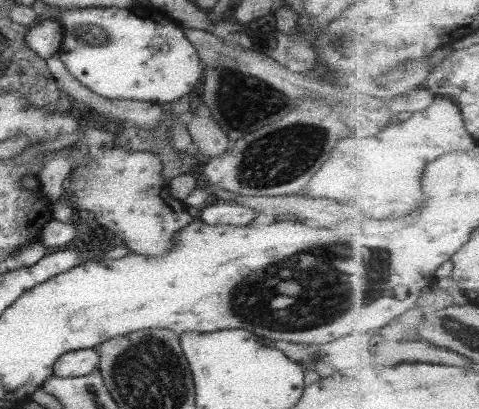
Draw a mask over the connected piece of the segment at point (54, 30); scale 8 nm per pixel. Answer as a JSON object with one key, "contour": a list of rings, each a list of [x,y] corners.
{"contour":[[[42,20],[37,26],[29,29],[25,34],[25,45],[39,55],[41,59],[47,61],[54,56],[63,39],[63,32],[57,20]]]}

